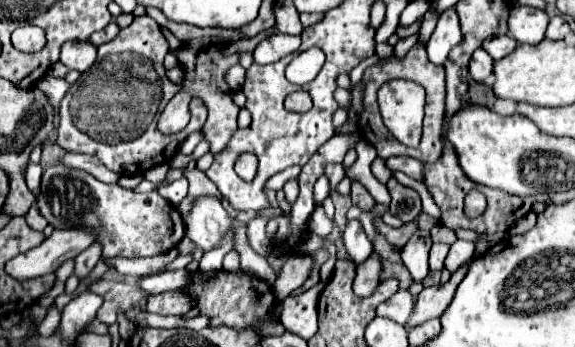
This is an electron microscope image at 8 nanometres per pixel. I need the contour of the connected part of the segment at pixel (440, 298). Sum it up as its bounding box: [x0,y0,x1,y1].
[407,266,467,328]

